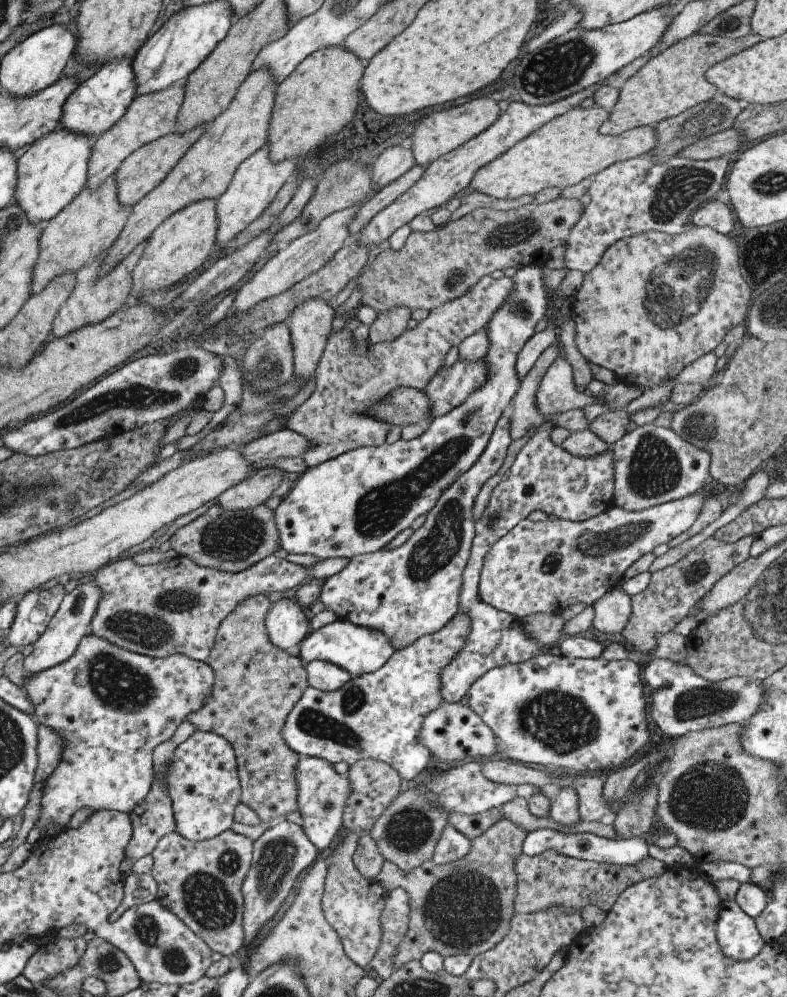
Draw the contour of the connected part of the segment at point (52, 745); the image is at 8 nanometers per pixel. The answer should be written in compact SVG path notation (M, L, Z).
M38 724L38 746L36 746L38 766L34 774L34 784L46 781L48 776L53 774L64 748L64 741L58 733L52 732L43 724Z

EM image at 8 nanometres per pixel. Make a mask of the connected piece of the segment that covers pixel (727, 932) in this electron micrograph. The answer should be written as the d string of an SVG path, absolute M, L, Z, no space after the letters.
M735 900L722 904L722 914L718 916L716 936L722 952L730 958L754 958L766 945L758 932L755 919L750 918Z

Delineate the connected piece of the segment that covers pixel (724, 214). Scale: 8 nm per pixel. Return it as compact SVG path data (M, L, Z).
M712 199L695 210L690 222L700 227L710 227L720 234L732 234L736 220L730 206L717 199Z

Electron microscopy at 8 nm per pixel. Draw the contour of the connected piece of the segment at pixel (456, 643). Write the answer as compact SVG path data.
M454 614L452 620L446 626L442 626L442 630L416 638L410 646L394 652L382 668L362 676L351 677L338 690L324 692L308 686L286 718L282 726L282 738L298 754L324 758L330 764L346 762L352 765L360 759L379 760L393 766L402 780L413 780L425 770L430 759L434 757L422 742L418 742L418 732L422 728L424 718L444 704L442 670L446 670L446 666L450 666L450 662L458 656L468 634L470 618L466 614Z

